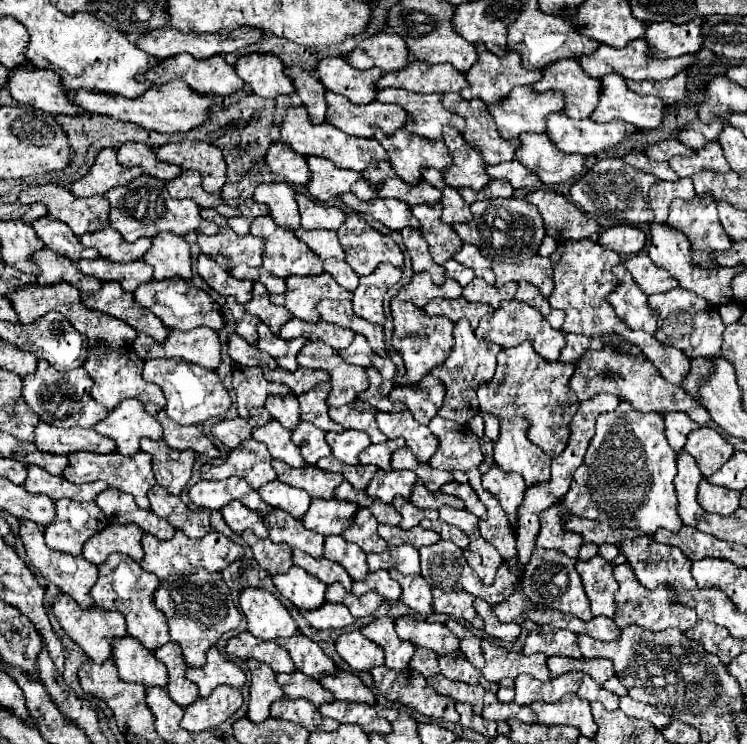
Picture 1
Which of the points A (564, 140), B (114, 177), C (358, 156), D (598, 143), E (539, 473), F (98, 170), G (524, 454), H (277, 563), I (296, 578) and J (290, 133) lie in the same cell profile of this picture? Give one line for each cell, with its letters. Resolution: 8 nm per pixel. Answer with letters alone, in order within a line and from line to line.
A D
B F
C J
E G
H
I

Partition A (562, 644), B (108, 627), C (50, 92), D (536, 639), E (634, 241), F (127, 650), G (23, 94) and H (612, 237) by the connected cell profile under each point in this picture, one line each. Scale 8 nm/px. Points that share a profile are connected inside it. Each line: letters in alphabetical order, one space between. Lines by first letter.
A D
B
C G
E H
F

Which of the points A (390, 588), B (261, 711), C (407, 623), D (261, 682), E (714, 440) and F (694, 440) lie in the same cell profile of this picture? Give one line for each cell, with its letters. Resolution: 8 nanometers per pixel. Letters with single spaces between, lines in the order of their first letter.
A
B D
C
E F

